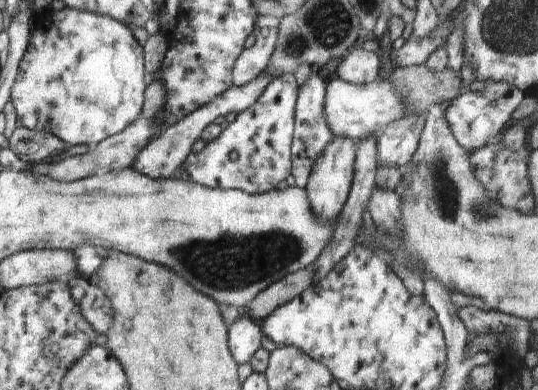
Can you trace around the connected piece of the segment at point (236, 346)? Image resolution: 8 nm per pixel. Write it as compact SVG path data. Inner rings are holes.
M241 311L238 319L228 328L228 346L238 364L249 364L255 352L262 347L264 335L261 324Z

